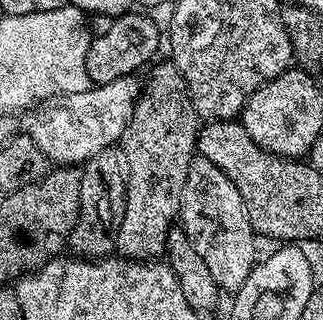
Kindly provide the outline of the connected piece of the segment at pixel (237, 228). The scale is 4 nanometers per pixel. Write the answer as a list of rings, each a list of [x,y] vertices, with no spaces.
[[[195,155],[188,166],[188,178],[184,178],[184,194],[178,215],[182,231],[192,246],[196,246],[196,254],[204,258],[219,289],[237,290],[254,269],[260,253],[259,241],[246,213],[244,198],[240,198],[240,190],[232,186],[232,178],[228,178],[220,166],[208,162],[208,158]]]

